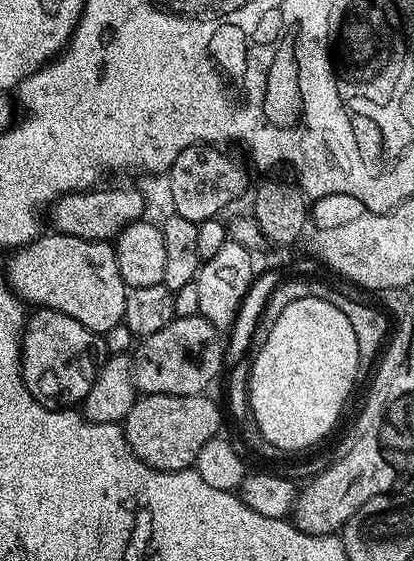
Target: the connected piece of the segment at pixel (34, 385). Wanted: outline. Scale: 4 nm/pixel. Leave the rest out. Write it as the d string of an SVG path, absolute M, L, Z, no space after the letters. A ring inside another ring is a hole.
M44 308L38 309L36 312L30 313L28 315L26 324L25 324L25 332L21 336L21 375L23 376L23 380L27 384L27 388L31 392L31 396L35 396L35 400L39 404L43 404L44 406L50 408L73 408L78 404L84 403L85 397L87 396L87 392L91 388L91 384L93 383L94 375L91 371L96 372L101 369L101 364L103 361L103 342L98 335L89 333L89 330L83 324L79 324L79 320L75 320L71 316L67 316L63 312L59 312L58 310L47 310Z

